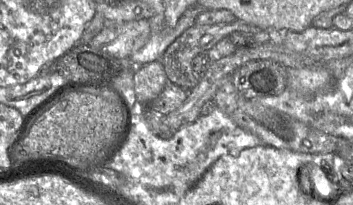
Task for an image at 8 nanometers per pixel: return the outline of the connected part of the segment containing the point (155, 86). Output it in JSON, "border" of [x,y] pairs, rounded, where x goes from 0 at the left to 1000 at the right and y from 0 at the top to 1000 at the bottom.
{"border":[[[450,293],[385,327],[380,444],[391,502],[414,522],[462,444],[476,385]]]}

